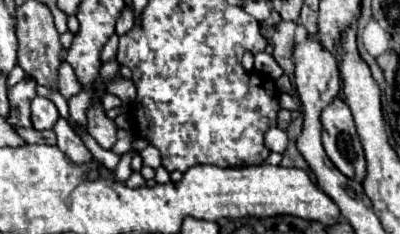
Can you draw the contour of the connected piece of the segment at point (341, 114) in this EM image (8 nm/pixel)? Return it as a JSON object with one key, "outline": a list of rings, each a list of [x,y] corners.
{"outline":[[[336,96],[320,114],[322,122],[322,144],[328,158],[334,162],[342,174],[348,178],[362,178],[366,176],[366,160],[362,154],[362,144],[358,140],[354,120],[346,102]]]}

